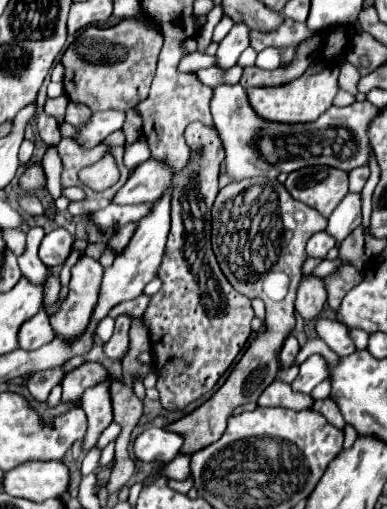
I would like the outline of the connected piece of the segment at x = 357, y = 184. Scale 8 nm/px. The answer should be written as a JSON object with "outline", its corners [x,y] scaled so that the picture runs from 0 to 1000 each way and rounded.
{"outline":[[[953,326],[917,330],[917,338],[902,338],[902,377],[933,377],[948,350],[953,350]]]}

